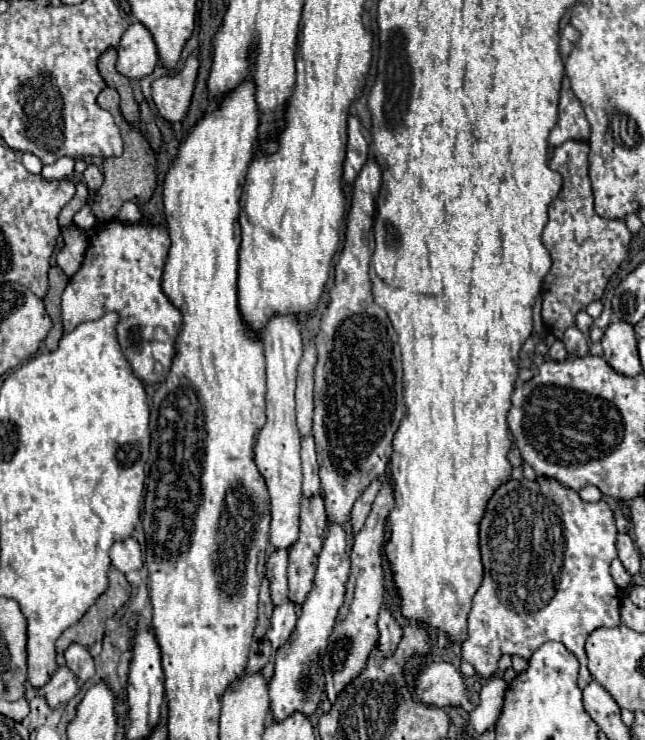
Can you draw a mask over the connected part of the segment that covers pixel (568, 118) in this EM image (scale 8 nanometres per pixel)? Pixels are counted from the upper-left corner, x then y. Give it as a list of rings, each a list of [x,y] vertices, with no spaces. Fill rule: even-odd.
[[[563,77],[561,97],[559,97],[559,121],[549,135],[549,145],[555,147],[555,145],[561,145],[563,141],[569,141],[569,139],[587,141],[589,139],[589,123],[585,119],[581,101],[571,91],[569,79]]]

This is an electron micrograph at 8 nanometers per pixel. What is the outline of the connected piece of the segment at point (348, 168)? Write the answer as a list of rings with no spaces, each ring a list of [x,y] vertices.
[[[355,115],[349,117],[347,125],[349,125],[349,143],[347,143],[347,159],[345,159],[345,167],[343,167],[343,183],[351,185],[367,161],[369,145],[365,141],[365,137],[361,135],[361,123]]]

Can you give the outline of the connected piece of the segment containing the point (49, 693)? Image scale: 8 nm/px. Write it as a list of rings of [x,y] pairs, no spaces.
[[[67,665],[59,667],[51,681],[43,687],[43,695],[51,707],[61,707],[69,703],[69,699],[73,699],[77,693],[79,693],[77,677],[73,677],[73,671]]]

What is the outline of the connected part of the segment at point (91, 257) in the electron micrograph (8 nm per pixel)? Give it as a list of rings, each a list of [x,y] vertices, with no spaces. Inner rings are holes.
[[[113,219],[99,227],[89,237],[89,247],[85,251],[85,259],[79,267],[79,271],[69,279],[69,285],[63,291],[63,327],[65,331],[75,329],[79,323],[95,321],[107,311],[117,311],[121,315],[119,319],[119,345],[123,349],[123,355],[127,357],[133,373],[145,381],[145,383],[161,383],[171,367],[171,359],[175,355],[175,339],[181,327],[181,313],[171,305],[171,301],[165,297],[161,289],[161,275],[163,265],[169,251],[169,233],[159,225],[143,225],[143,223],[123,223],[119,219]],[[163,327],[169,333],[167,341],[155,341],[153,329]]]

